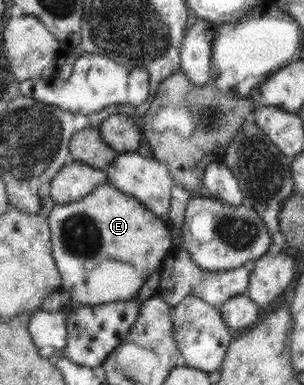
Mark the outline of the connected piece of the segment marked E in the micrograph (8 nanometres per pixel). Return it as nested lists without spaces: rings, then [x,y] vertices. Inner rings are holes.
[[[110,184],[97,185],[93,192],[79,201],[55,204],[48,213],[48,226],[51,232],[52,254],[61,274],[61,289],[67,291],[71,301],[91,306],[112,301],[133,299],[137,289],[91,289],[91,281],[85,275],[83,263],[97,253],[105,253],[115,261],[133,263],[137,275],[143,281],[160,268],[166,255],[173,251],[170,230],[164,221],[149,211],[135,197],[119,191]]]

